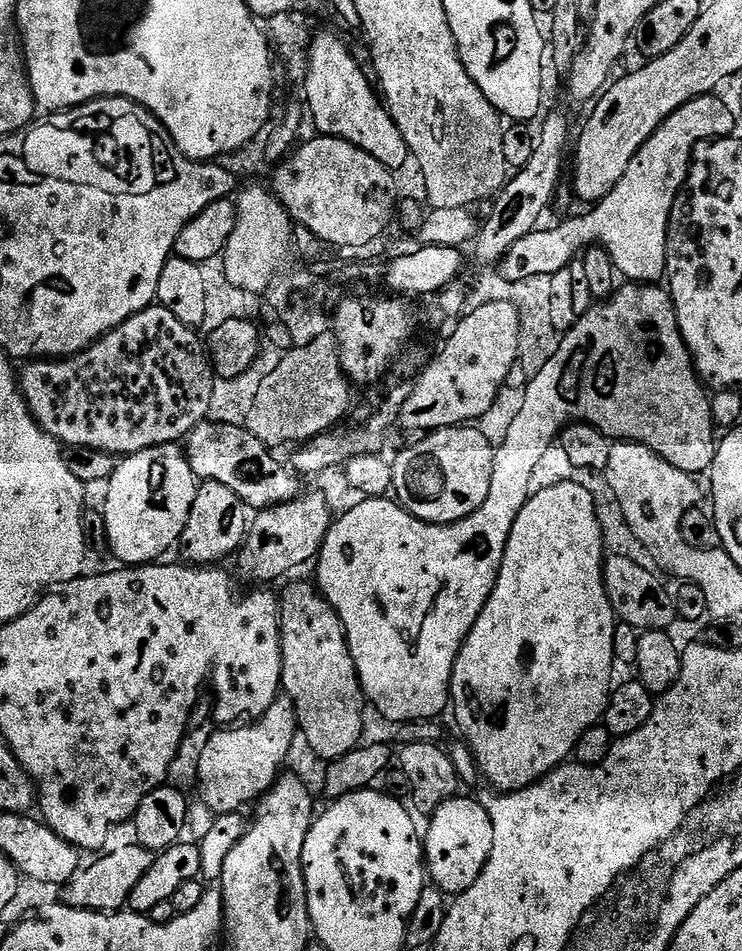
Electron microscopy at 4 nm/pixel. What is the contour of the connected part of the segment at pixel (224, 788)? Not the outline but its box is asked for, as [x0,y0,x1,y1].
[198,698,297,814]

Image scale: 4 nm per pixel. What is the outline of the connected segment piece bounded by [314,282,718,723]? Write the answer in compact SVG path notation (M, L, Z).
M628 282L623 286L625 288L617 287L607 299L593 303L593 308L585 316L583 313L576 323L563 333L562 339L557 343L556 350L549 361L542 366L536 376L528 380L528 388L519 401L520 409L513 414L512 421L509 422L500 444L498 440L495 445L496 457L494 458L494 474L490 478L490 494L486 494L486 502L482 502L482 506L478 506L478 510L474 510L474 514L470 514L459 524L428 524L424 520L418 519L417 516L411 516L408 511L400 507L395 499L364 498L360 500L361 504L354 505L341 520L339 517L326 534L324 544L321 546L318 559L314 564L314 567L316 566L314 580L324 599L344 623L344 636L348 639L348 649L354 658L360 687L367 703L377 708L388 722L402 723L407 720L427 722L431 716L436 716L443 708L445 711L449 707L454 662L462 650L464 639L470 634L474 622L478 622L478 614L482 614L482 610L494 590L502 566L502 558L506 554L506 542L510 538L510 530L514 526L522 506L526 506L529 495L533 491L532 479L535 478L536 471L539 470L540 463L544 460L544 455L551 450L552 444L554 448L558 437L569 424L583 422L597 428L602 435L613 441L645 444L650 450L654 450L654 454L658 454L666 462L670 462L670 466L689 474L707 473L711 469L718 443L718 432L712 423L711 399L709 393L704 393L705 385L698 379L693 358L684 345L684 339L676 321L676 308L672 304L672 297L663 287L656 284Z

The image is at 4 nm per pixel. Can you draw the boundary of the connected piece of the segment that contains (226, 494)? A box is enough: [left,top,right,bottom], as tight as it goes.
[178,481,248,567]

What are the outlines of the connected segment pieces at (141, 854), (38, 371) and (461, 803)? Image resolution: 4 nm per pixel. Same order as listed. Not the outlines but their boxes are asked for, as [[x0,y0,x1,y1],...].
[[63,842,157,914],[18,306,214,458],[422,794,494,898]]

